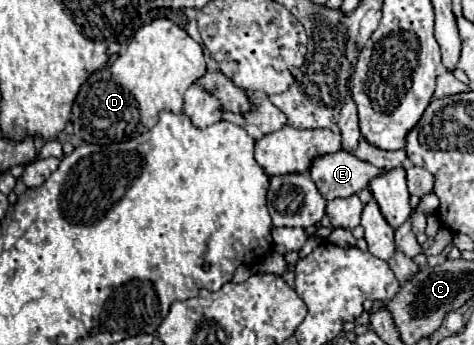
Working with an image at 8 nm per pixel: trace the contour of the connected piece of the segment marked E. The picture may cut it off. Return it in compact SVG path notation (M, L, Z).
M340 150L316 158L310 168L310 178L326 200L334 200L360 194L364 188L370 186L368 180L372 180L372 176L380 176L380 172L386 170Z

